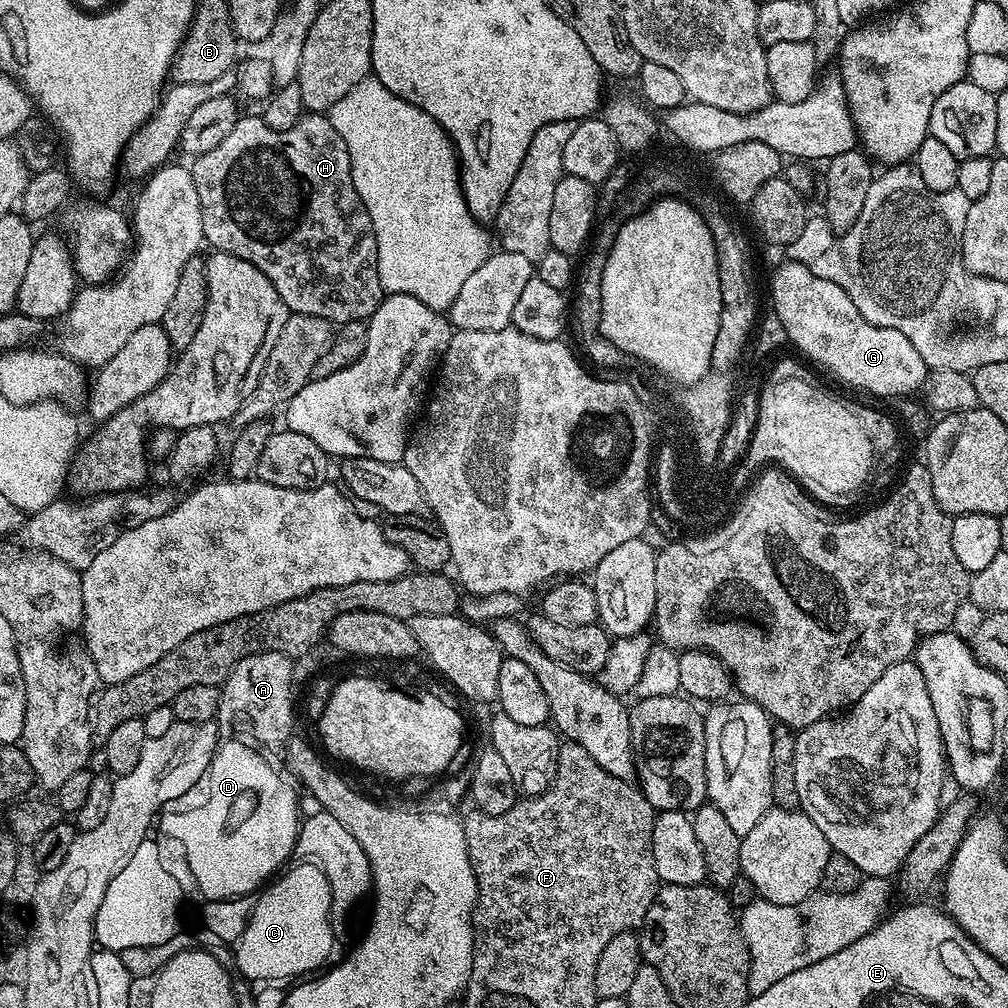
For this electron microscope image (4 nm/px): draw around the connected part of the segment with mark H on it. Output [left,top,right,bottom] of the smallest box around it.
[190,114,386,326]

